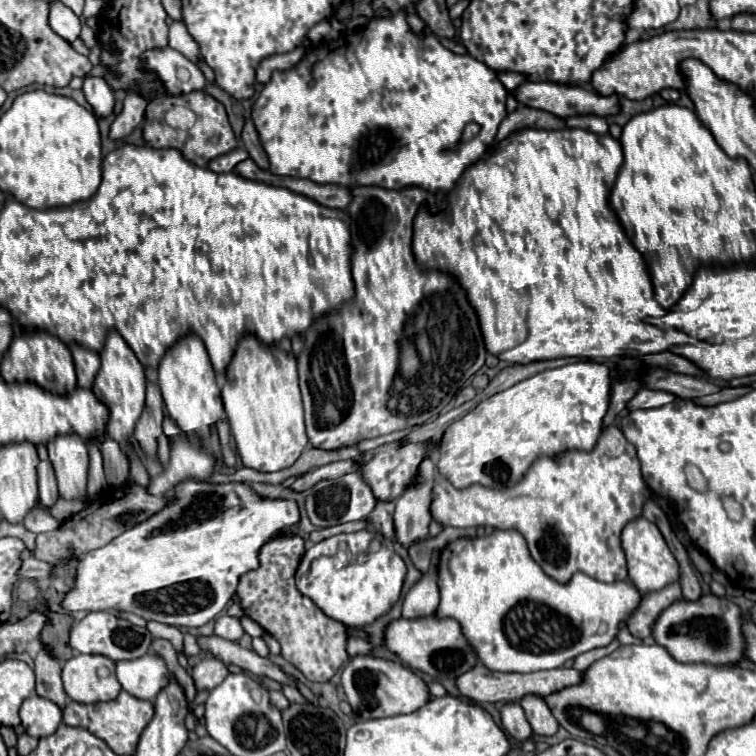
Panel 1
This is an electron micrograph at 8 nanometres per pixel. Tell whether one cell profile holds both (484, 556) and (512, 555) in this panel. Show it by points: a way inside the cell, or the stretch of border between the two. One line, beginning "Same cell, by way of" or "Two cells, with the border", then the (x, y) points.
Same cell, by way of (505, 573), (515, 559)

